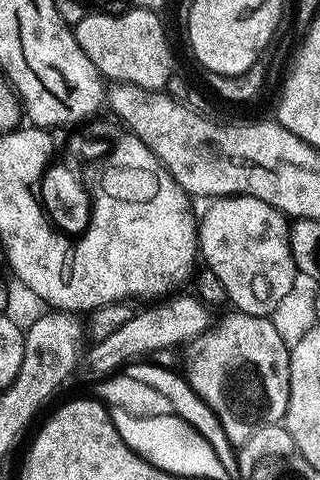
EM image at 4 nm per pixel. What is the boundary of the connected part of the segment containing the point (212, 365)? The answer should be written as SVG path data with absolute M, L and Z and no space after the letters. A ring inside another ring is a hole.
M237 311L231 314L215 329L207 328L189 342L184 376L198 398L220 419L231 445L241 447L258 428L279 424L285 418L290 398L290 349L269 316L253 317Z

